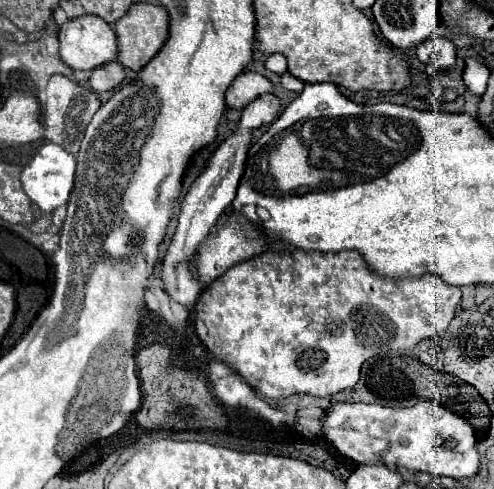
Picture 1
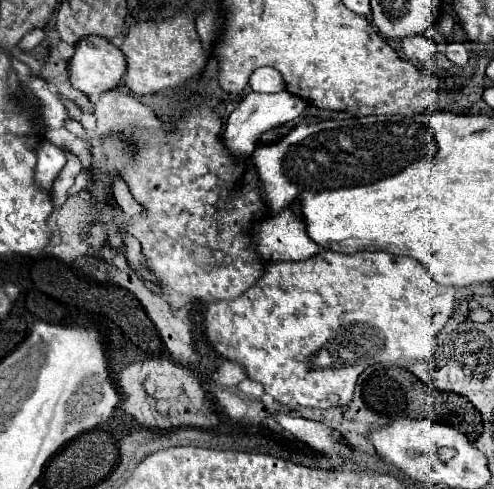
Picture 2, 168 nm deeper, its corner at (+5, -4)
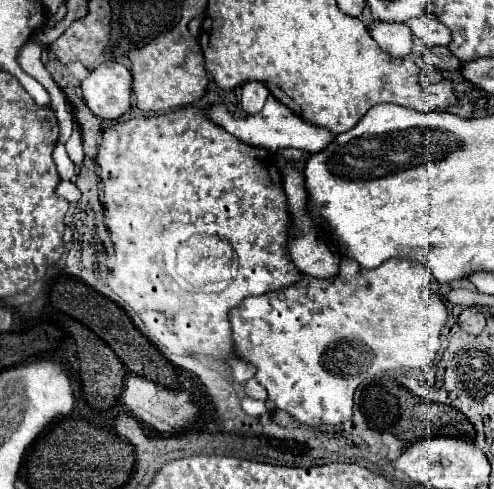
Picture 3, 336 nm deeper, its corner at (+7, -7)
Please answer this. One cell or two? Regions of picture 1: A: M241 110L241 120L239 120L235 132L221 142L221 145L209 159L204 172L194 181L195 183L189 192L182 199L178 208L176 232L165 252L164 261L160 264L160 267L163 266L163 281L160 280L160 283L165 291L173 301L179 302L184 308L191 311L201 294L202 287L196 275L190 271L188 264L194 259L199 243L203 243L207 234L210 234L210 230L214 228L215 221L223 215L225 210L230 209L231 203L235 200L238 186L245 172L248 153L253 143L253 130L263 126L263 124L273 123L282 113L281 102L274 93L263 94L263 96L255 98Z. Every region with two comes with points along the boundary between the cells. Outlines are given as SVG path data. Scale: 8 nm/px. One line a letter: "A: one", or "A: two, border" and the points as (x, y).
A: one

